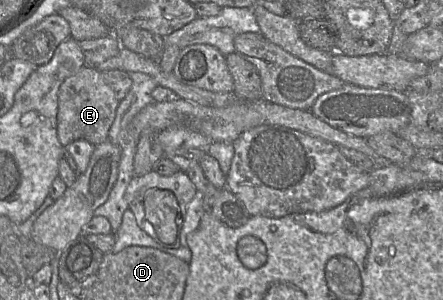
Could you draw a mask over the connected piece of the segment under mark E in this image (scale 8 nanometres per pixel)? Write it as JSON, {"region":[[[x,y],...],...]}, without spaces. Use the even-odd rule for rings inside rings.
{"region":[[[84,65],[63,81],[58,91],[57,134],[63,147],[76,140],[86,140],[97,146],[108,140],[108,133],[120,101],[104,80],[103,73]]]}

